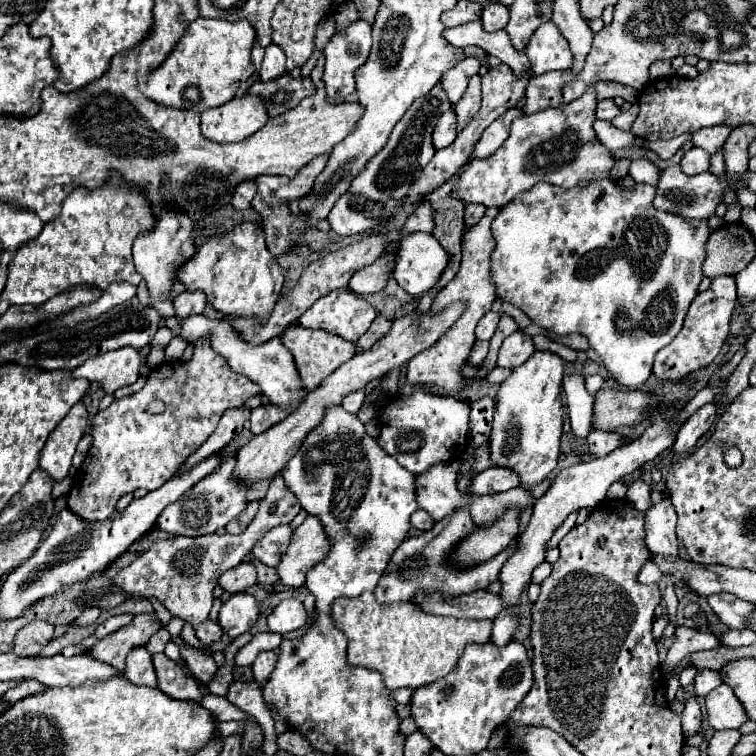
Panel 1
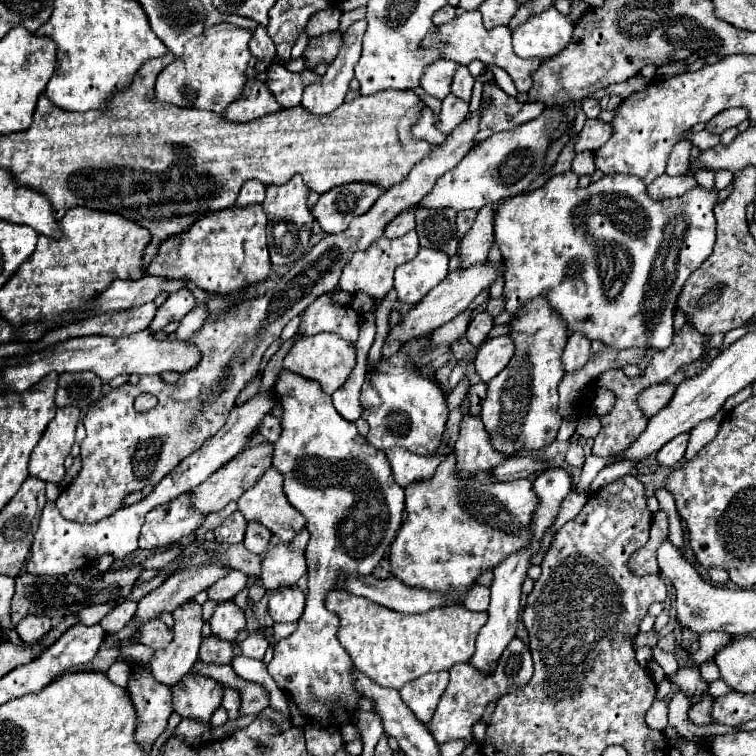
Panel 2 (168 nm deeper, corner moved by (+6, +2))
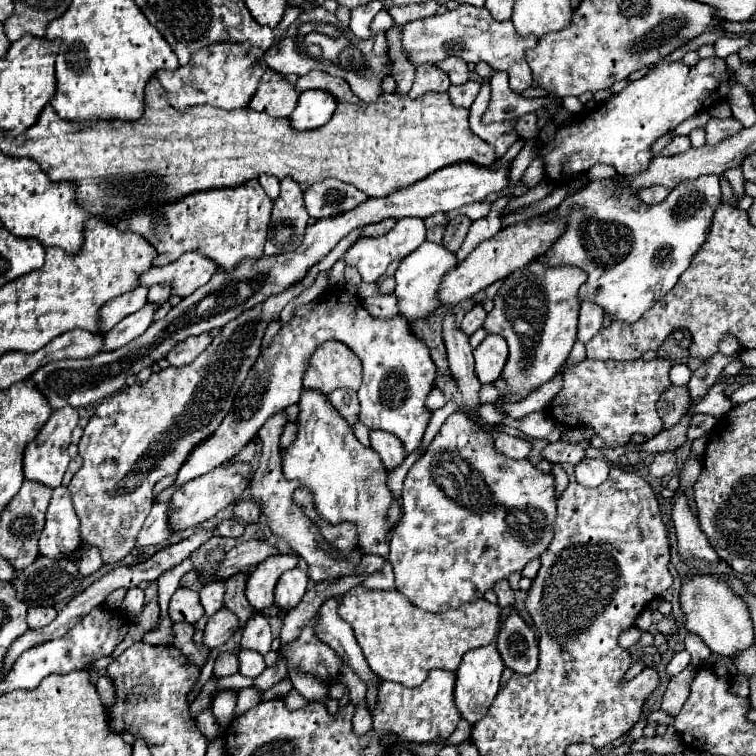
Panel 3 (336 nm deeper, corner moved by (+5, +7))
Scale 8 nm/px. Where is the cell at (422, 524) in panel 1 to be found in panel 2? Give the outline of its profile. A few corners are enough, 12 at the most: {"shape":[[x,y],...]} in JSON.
{"shape":[[449,452],[405,490],[405,586],[463,602],[529,542],[527,478],[461,478]]}

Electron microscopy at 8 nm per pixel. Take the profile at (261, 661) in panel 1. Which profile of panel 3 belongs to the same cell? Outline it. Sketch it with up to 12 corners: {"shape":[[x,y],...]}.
{"shape":[[256,613],[244,627],[242,649],[266,655],[272,633],[268,619]]}

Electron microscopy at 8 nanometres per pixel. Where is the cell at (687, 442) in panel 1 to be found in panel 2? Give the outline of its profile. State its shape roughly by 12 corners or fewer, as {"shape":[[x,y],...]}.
{"shape":[[689,434],[669,440],[659,452],[661,466],[675,466],[683,460]]}

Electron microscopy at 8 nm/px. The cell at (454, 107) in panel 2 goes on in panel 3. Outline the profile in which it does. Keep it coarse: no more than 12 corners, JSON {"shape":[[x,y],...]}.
{"shape":[[478,81],[448,89],[454,107],[470,109],[480,91]]}

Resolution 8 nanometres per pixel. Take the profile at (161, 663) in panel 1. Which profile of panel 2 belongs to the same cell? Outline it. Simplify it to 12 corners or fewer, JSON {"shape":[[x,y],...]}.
{"shape":[[199,674],[171,690],[175,712],[203,724],[221,706],[223,684]]}

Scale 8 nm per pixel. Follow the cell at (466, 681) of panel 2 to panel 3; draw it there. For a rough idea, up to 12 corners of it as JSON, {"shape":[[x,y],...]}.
{"shape":[[518,613],[506,619],[498,651],[514,673],[538,667],[538,639]]}

